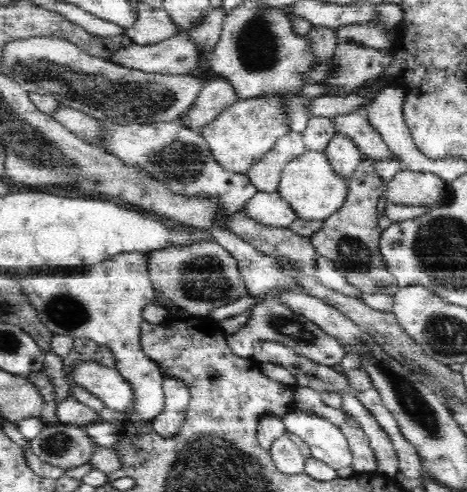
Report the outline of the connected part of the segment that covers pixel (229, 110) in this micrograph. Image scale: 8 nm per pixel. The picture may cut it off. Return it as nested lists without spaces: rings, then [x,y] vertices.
[[[253,97],[253,99],[240,99],[234,105],[226,107],[224,111],[211,123],[201,128],[201,135],[209,144],[213,158],[228,171],[247,173],[256,161],[269,153],[279,137],[287,135],[289,118],[286,105],[281,97]]]

